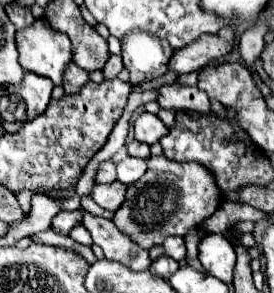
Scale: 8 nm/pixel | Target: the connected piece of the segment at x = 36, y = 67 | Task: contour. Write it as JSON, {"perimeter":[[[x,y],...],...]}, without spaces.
{"perimeter":[[[35,20],[35,26],[17,32],[19,64],[23,70],[49,78],[55,86],[63,84],[63,74],[73,60],[71,44],[65,34],[53,32],[45,20]]]}

